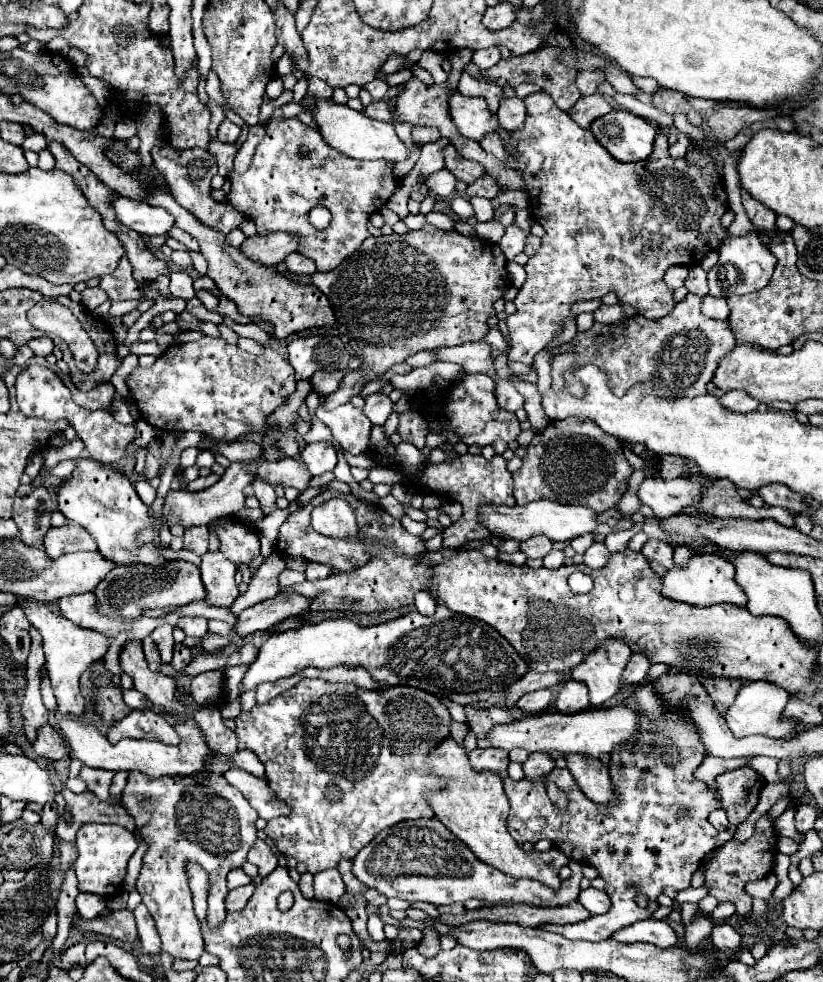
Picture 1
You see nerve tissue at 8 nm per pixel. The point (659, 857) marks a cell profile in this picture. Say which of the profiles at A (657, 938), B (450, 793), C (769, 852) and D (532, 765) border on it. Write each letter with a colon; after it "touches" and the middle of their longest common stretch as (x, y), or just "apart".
A: touches (628, 925)
B: touches (504, 792)
C: touches (723, 844)
D: touches (540, 780)

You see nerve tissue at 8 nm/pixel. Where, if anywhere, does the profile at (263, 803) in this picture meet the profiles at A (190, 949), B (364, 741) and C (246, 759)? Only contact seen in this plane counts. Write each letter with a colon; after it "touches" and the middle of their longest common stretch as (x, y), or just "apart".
A: touches (241, 793)
B: touches (277, 799)
C: touches (247, 771)

